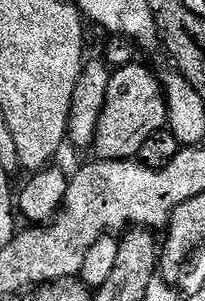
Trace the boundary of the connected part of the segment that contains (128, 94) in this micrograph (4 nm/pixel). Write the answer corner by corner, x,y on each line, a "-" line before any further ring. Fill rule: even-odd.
134,63
122,69
113,69
109,75
107,87
107,103
103,107
103,115
99,115
99,131
95,131
91,149
103,161
127,161
136,158
139,147
155,131
166,128
169,119
169,105
165,102
165,90
160,76
156,77
147,66

